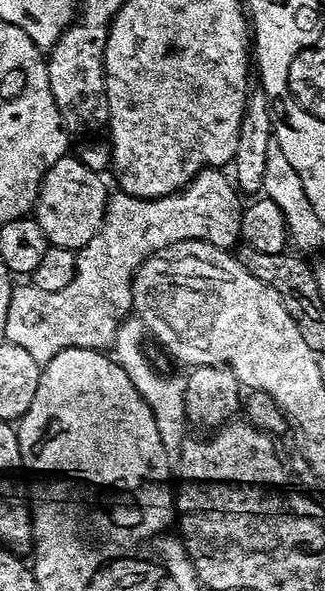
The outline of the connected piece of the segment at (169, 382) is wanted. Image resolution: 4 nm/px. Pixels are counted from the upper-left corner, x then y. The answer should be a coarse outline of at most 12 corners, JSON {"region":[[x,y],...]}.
{"region":[[131,315],[116,331],[112,360],[148,403],[166,452],[187,440],[185,376],[165,377]]}

